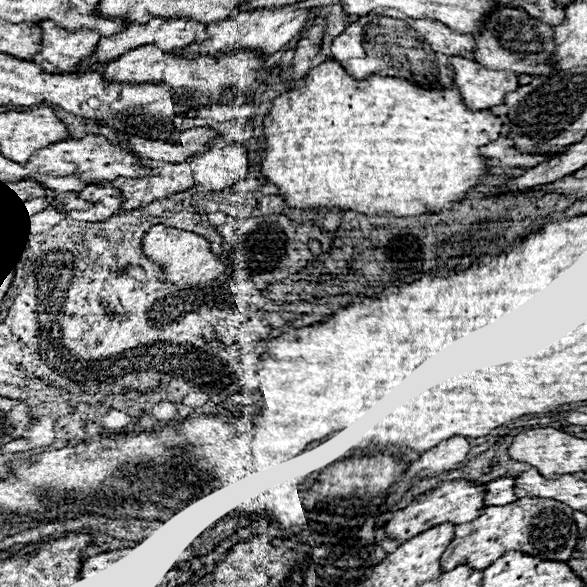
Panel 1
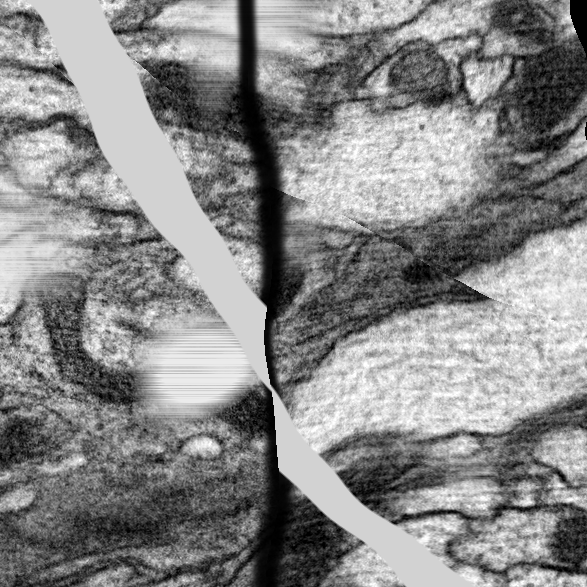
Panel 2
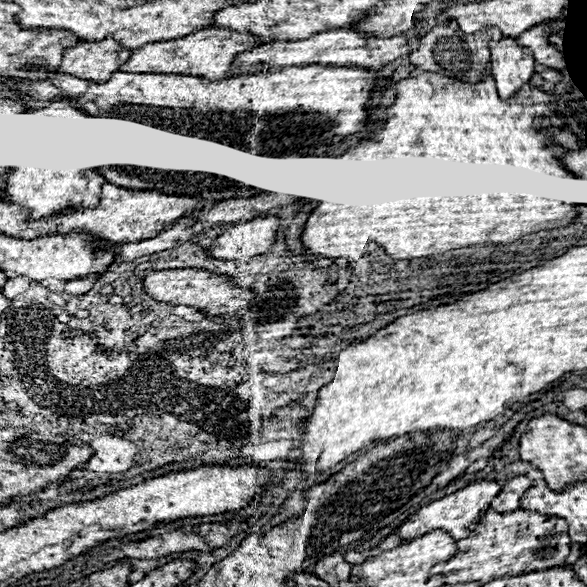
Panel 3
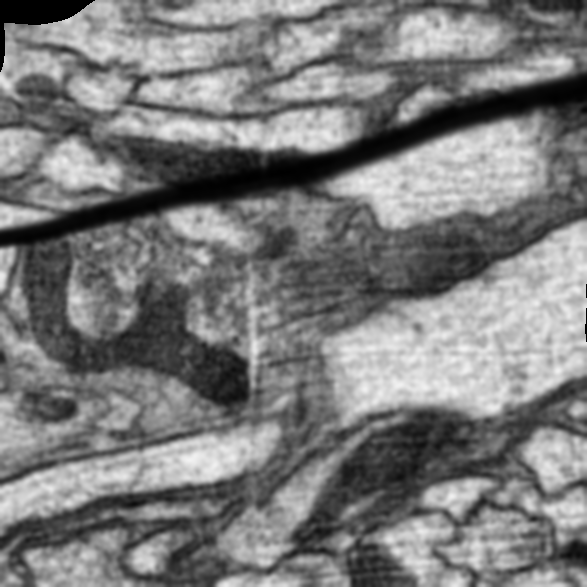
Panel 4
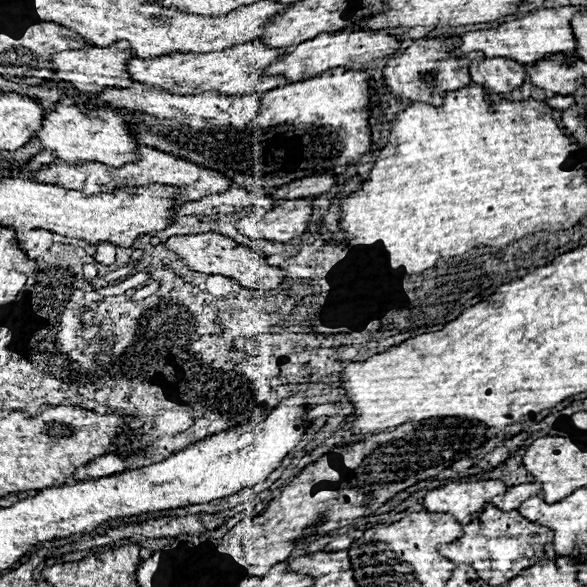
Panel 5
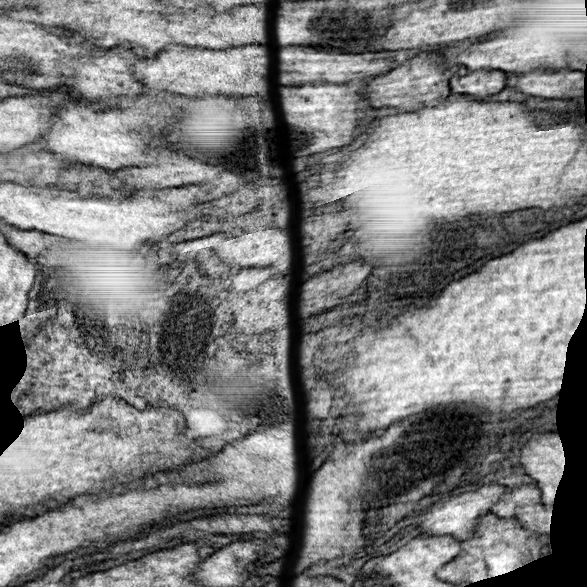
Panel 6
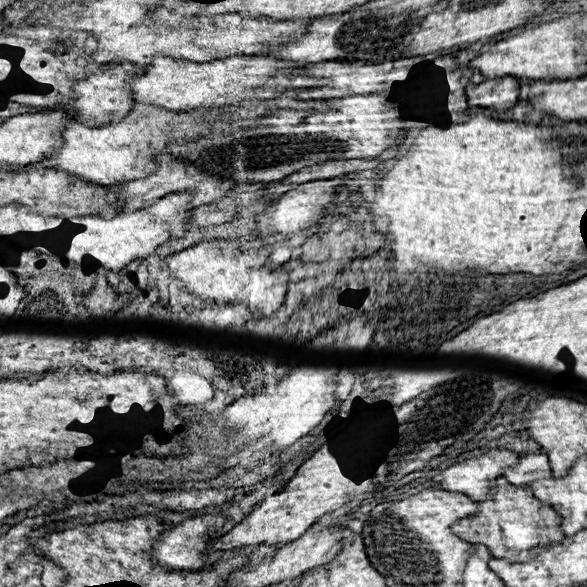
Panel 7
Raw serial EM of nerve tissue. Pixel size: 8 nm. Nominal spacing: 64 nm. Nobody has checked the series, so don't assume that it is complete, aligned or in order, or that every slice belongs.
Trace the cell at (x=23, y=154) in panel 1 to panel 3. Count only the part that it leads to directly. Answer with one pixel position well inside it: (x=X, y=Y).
(x=47, y=182)

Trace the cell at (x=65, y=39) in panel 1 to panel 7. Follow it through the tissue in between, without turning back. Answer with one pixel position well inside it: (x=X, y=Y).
(x=99, y=99)

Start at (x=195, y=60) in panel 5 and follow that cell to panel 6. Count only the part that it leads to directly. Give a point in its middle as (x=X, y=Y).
(x=244, y=73)

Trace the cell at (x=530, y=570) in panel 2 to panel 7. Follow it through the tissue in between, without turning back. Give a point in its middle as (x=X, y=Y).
(x=566, y=586)

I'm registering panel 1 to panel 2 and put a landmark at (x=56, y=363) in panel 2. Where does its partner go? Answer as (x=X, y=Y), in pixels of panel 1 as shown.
(x=36, y=353)

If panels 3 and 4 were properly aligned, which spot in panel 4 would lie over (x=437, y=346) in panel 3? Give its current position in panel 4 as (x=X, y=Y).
(x=426, y=335)

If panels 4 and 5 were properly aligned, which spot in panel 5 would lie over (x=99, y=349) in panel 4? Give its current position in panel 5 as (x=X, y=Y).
(x=94, y=368)

